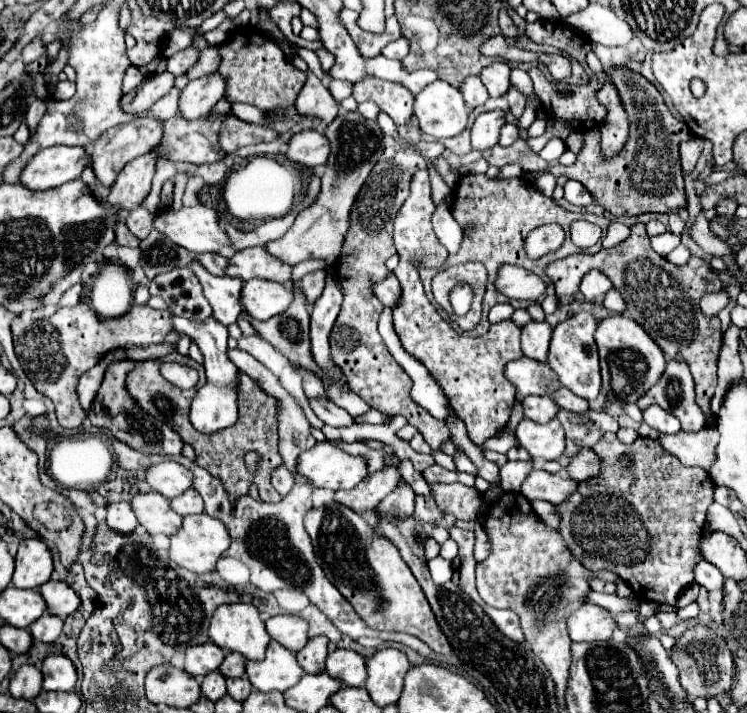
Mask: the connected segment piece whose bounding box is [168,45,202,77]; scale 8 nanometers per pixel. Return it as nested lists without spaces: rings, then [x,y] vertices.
[[[186,47],[186,49],[182,49],[182,51],[178,51],[176,55],[172,55],[170,59],[168,59],[168,71],[170,73],[174,73],[176,77],[178,75],[182,75],[182,73],[186,73],[198,59],[200,59],[200,49],[196,49],[196,47]]]

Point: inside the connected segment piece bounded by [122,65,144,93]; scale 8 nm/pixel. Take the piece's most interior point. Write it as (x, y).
(133, 76)

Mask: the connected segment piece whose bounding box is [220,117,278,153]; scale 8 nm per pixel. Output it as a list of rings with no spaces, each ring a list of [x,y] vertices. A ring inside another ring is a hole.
[[[228,117],[220,127],[220,147],[226,153],[232,153],[232,151],[236,151],[244,145],[250,145],[250,143],[274,141],[276,137],[278,135],[272,129],[260,127],[260,125],[250,125],[236,117]]]

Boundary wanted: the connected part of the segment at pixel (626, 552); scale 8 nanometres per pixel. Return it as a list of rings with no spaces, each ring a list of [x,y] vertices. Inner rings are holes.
[[[606,433],[594,445],[594,451],[602,459],[602,475],[580,483],[580,489],[564,505],[558,505],[562,513],[560,535],[568,541],[574,557],[588,569],[612,569],[632,587],[636,597],[676,605],[680,593],[694,583],[692,567],[702,559],[698,541],[706,529],[708,507],[714,501],[710,475],[704,469],[684,467],[658,441],[646,437],[626,445],[614,433]]]

